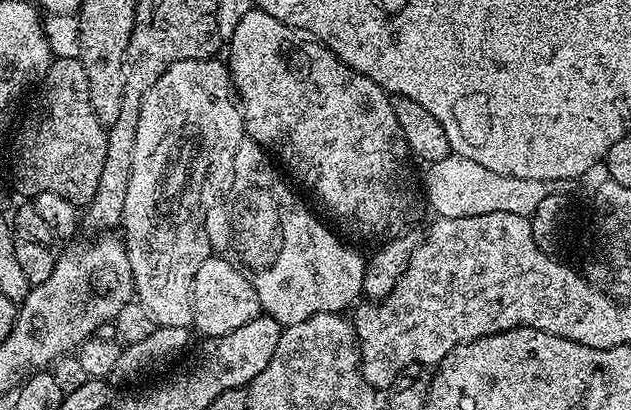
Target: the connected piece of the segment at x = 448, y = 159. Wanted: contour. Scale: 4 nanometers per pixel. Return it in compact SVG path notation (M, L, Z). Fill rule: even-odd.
M449 154L427 167L426 198L437 217L464 219L466 216L484 215L486 212L511 212L530 218L538 205L550 195L571 195L573 181L531 180L525 177L506 177L492 172L482 164L466 160L460 154Z

